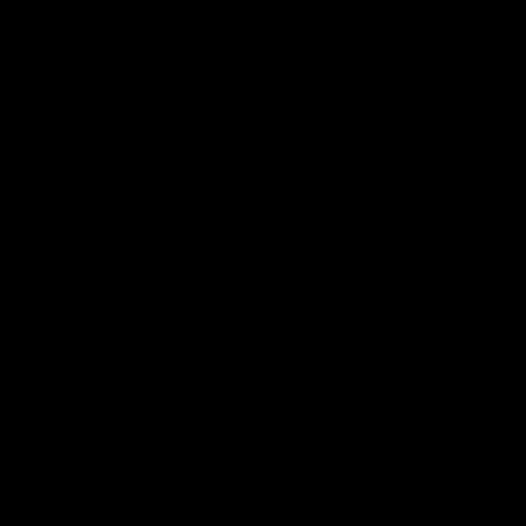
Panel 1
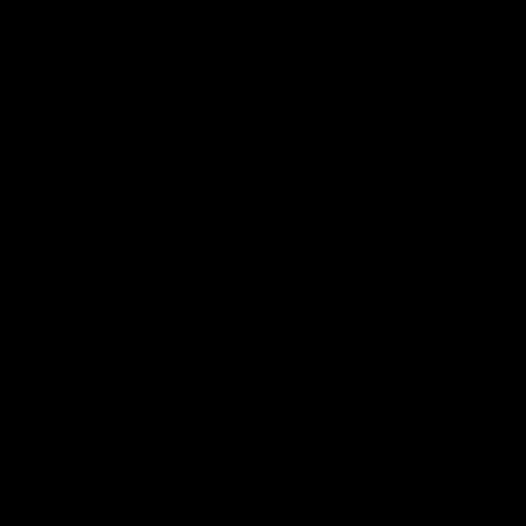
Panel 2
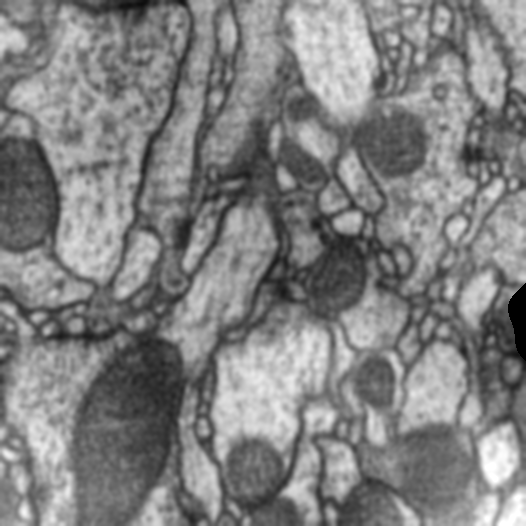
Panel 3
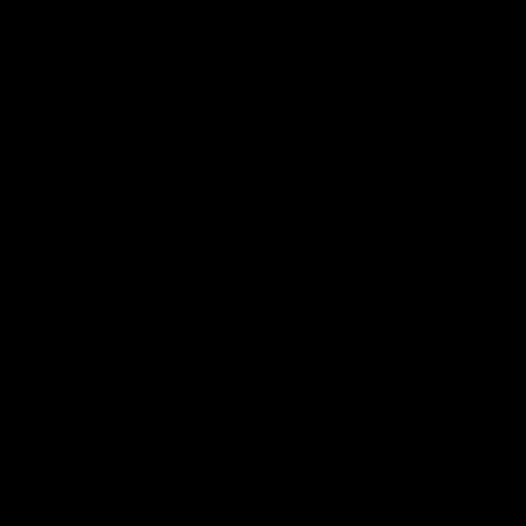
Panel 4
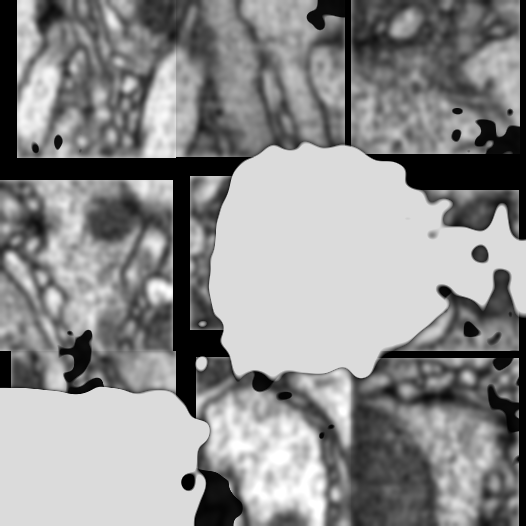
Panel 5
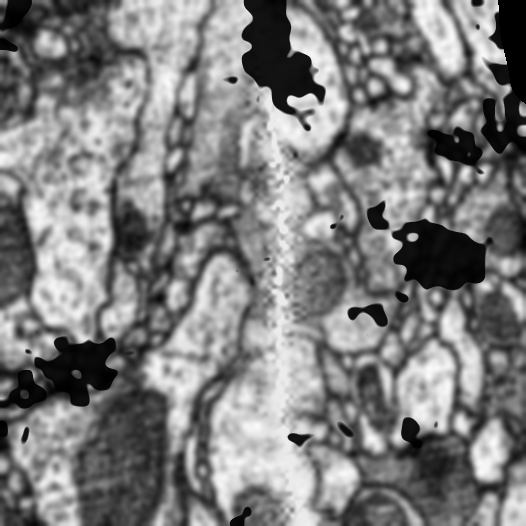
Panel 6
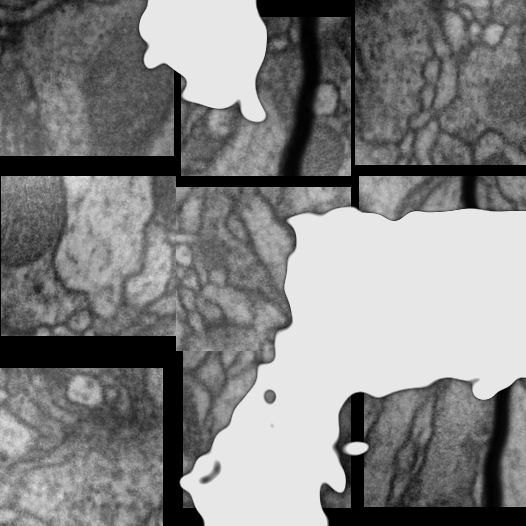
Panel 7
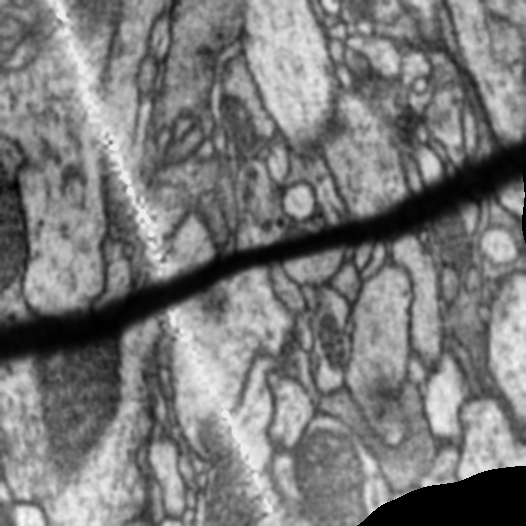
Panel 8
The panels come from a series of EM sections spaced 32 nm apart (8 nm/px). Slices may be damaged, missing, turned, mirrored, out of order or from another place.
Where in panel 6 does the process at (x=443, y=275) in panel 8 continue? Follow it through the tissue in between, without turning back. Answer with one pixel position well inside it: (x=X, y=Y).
(x=498, y=359)

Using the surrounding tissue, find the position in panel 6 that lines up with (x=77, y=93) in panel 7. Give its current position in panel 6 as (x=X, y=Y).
(x=72, y=486)

